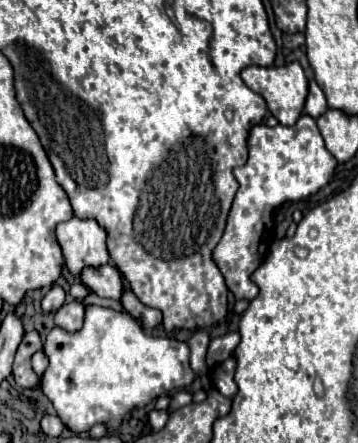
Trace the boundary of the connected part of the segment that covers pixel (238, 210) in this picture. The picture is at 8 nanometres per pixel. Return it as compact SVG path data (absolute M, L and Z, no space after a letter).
M303 114L293 126L279 124L269 128L265 124L257 124L249 132L247 148L247 162L233 170L239 190L233 198L223 238L213 252L213 260L235 300L253 300L259 292L249 276L263 262L275 238L273 212L283 202L297 202L317 194L333 178L337 166L337 160L325 148L315 120L307 114Z

